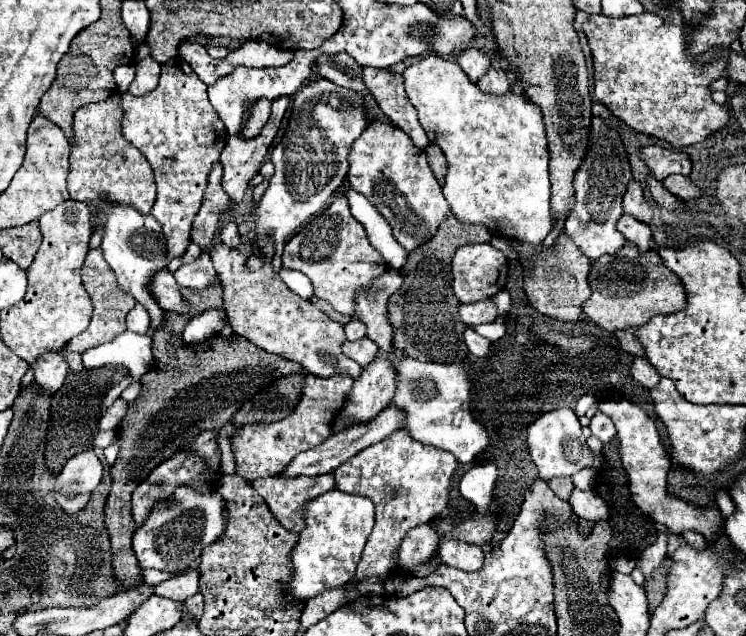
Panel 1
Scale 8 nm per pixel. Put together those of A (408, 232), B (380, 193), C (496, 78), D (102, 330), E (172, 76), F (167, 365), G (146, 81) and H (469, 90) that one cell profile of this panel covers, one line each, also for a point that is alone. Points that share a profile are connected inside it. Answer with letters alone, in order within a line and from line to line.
A B
C
D
E
F
G
H

